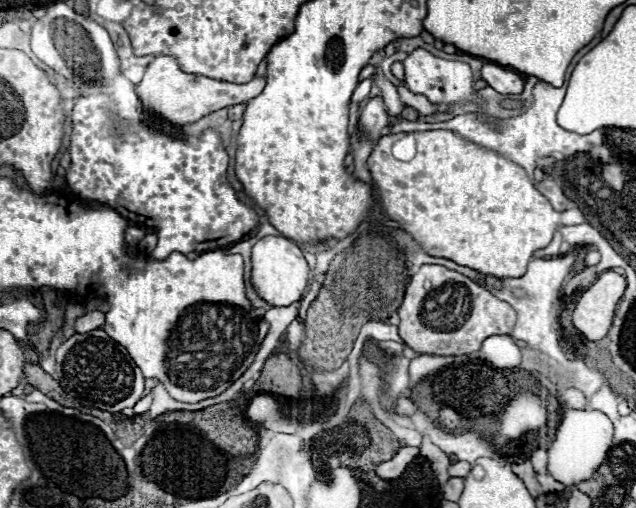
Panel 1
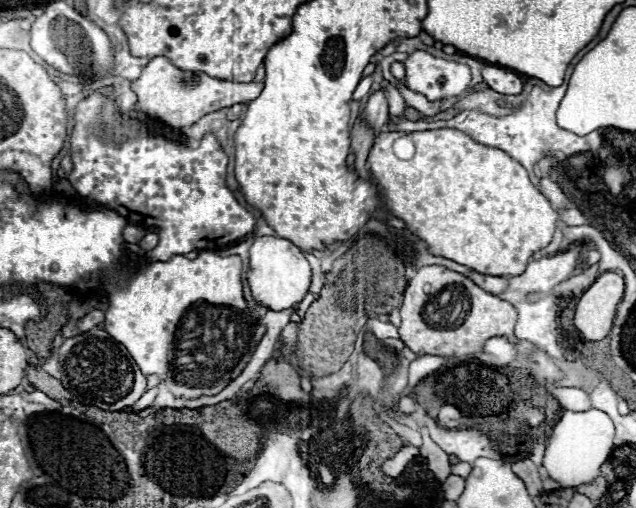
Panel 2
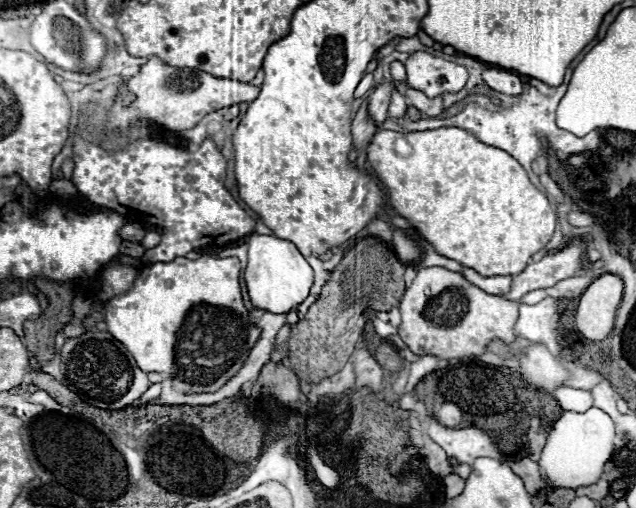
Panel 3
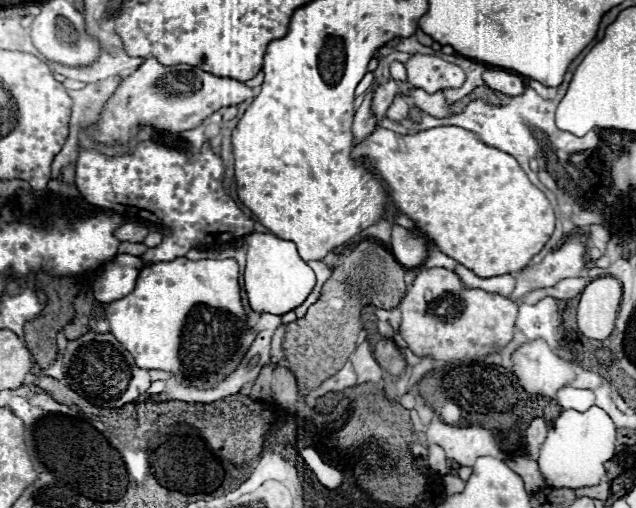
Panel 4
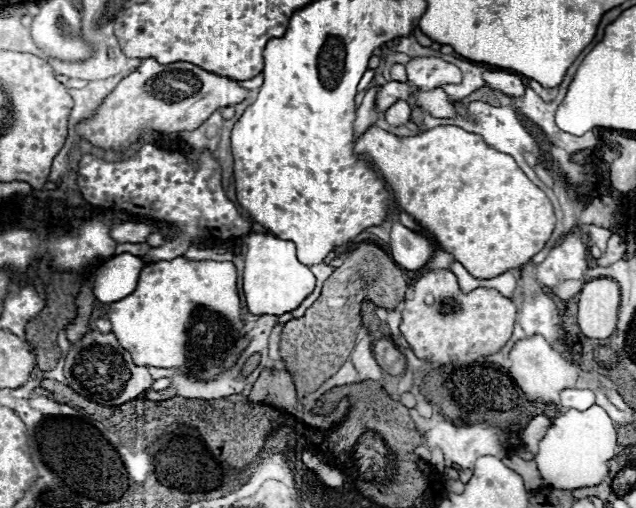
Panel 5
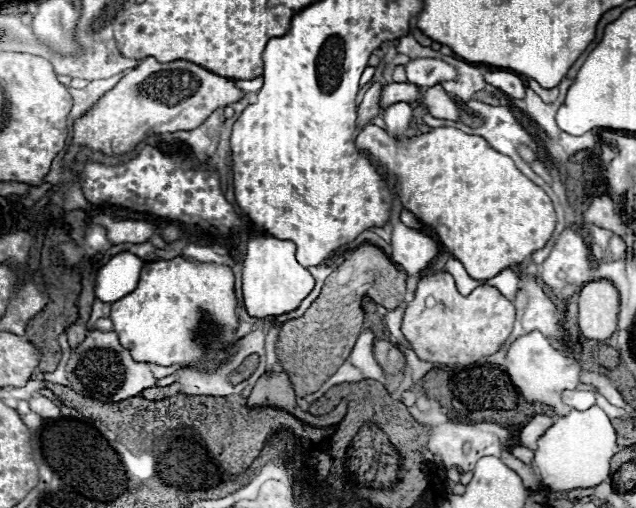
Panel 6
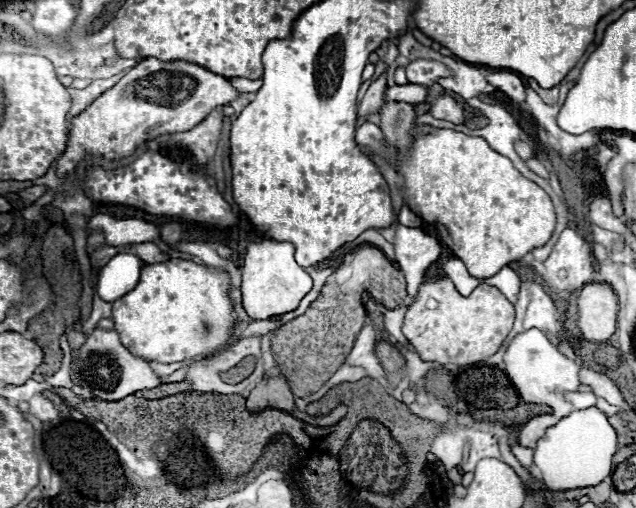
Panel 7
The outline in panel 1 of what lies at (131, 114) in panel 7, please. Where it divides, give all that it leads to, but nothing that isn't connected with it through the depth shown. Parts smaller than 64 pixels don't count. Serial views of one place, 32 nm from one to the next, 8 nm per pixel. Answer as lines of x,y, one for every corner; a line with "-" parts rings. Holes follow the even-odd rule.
158,56
146,68
146,74
144,74
142,82
136,86
136,92
138,92
144,108
148,108
152,112
158,112
162,118
170,120
176,126
184,126
184,124
200,120
202,116
206,116
210,112
248,102
250,98
258,96
258,92
262,92
264,84
266,84
264,76
254,76
246,84
234,84
234,82
222,82
222,80
212,80
212,78
204,78
204,76
186,74
186,72
180,70
176,58

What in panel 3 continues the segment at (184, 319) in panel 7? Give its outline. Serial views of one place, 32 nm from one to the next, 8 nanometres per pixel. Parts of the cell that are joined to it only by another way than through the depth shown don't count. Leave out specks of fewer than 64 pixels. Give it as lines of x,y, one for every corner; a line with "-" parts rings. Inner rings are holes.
202,254
198,260
176,256
170,262
144,264
132,282
132,288
110,298
110,304
112,306
106,310
108,332
128,348
136,364
146,374
158,372
184,382
184,390
188,394
220,390
232,376
238,374
248,360
250,350
258,342
258,338
254,338
258,336
254,332
256,328
248,322
250,316
242,300
240,260
236,256
218,258
212,254

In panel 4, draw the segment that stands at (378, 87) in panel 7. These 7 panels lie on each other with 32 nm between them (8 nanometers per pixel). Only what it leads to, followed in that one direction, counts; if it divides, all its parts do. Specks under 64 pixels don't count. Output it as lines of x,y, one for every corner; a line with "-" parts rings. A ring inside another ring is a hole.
372,90
366,94
362,106
356,110
356,116
354,116
352,134
354,134
356,144
366,140
366,136
370,136
370,132
374,132
374,128
376,128
376,118
370,112
370,100
372,100

